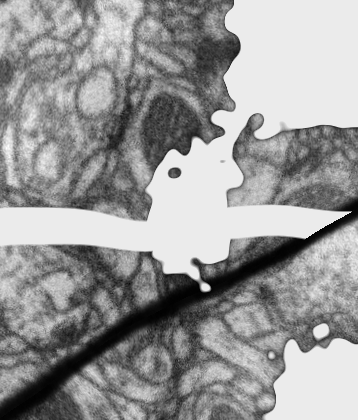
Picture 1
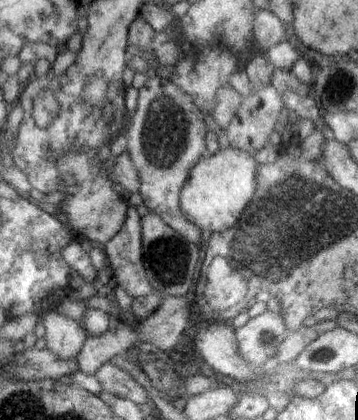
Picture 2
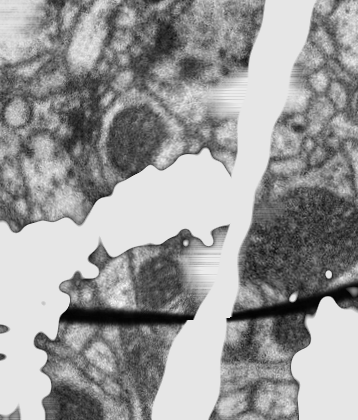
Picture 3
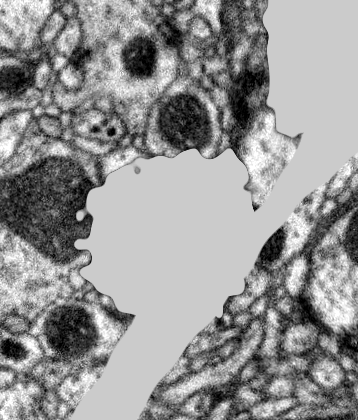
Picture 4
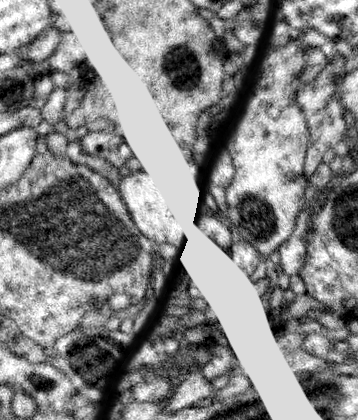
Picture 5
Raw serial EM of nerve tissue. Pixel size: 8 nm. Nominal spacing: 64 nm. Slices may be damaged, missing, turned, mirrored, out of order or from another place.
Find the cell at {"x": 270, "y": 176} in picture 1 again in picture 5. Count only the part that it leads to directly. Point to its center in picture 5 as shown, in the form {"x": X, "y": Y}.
{"x": 157, "y": 211}

